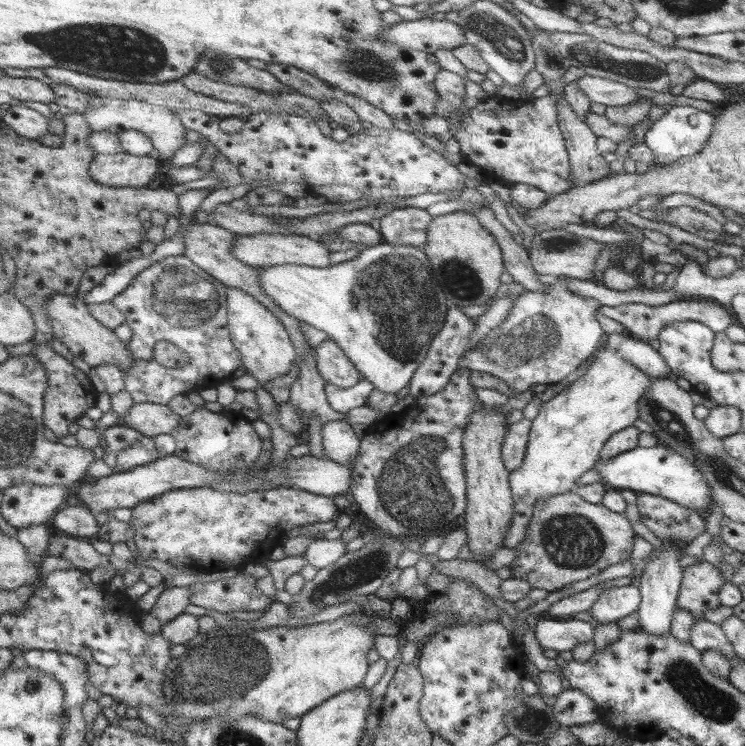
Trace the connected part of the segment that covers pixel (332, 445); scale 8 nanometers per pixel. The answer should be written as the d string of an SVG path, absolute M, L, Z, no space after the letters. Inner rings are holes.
M328 422L321 430L323 434L323 452L329 459L340 464L354 466L362 440L356 437L351 425L346 422Z

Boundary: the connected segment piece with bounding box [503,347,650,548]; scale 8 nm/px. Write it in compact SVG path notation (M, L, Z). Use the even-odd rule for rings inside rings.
M605 347L585 374L563 388L555 398L542 404L539 415L531 424L524 460L516 470L511 471L511 489L515 493L516 516L511 520L510 530L504 537L504 547L515 548L523 542L527 528L534 518L535 504L540 499L574 491L580 476L595 468L607 440L617 432L633 426L638 419L638 399L645 393L649 378L650 376L647 376L642 369L636 368L631 361L619 356L615 348Z

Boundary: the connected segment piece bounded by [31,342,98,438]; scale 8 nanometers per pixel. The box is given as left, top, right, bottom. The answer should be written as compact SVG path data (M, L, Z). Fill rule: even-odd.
M51 342L38 345L31 354L36 355L37 359L44 363L44 368L47 368L48 388L44 393L44 424L48 424L58 438L66 436L69 434L66 432L66 426L85 416L86 410L90 410L96 404L98 391L94 390L92 382L83 371L52 349Z

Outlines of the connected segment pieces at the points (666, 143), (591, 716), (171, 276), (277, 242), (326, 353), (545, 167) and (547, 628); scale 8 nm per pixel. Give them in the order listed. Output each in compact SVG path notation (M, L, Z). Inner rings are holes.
M673 105L646 132L645 146L654 152L654 165L670 166L682 156L698 154L712 135L715 117L692 106Z
M578 689L561 692L552 706L554 718L564 727L584 726L600 722L596 703Z
M170 255L142 270L126 289L111 300L116 308L123 311L132 329L127 344L134 363L129 371L124 372L123 383L134 402L167 405L177 394L216 388L226 379L231 379L236 369L242 368L242 353L232 341L227 320L227 289L211 274L200 269L190 257Z
M274 233L257 235L236 235L234 243L231 244L232 253L244 265L250 265L256 269L274 268L286 264L298 264L312 268L328 268L332 266L330 249L320 241L310 240L305 236L298 236L294 233Z
M332 339L322 342L314 349L314 353L317 369L327 383L350 388L362 379L362 373Z
M550 94L531 98L531 102L522 104L517 110L509 108L504 97L487 97L474 108L462 113L460 128L453 137L460 143L460 153L464 162L480 167L482 171L492 172L502 181L530 185L550 196L566 193L574 186L570 158L564 136L558 126L555 100Z
M541 615L534 630L540 647L544 651L554 650L557 653L574 650L584 642L592 642L597 631L592 622L573 618L558 620L546 615Z

